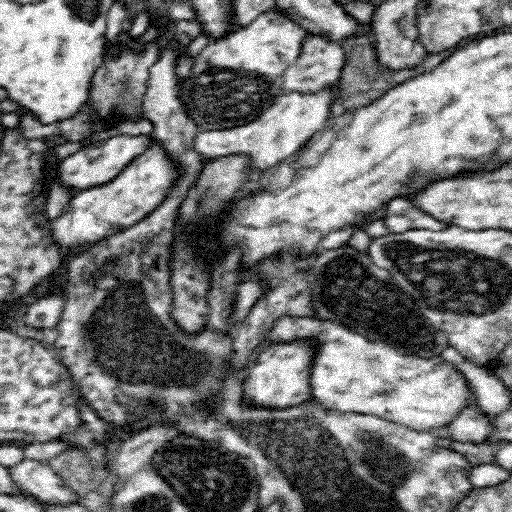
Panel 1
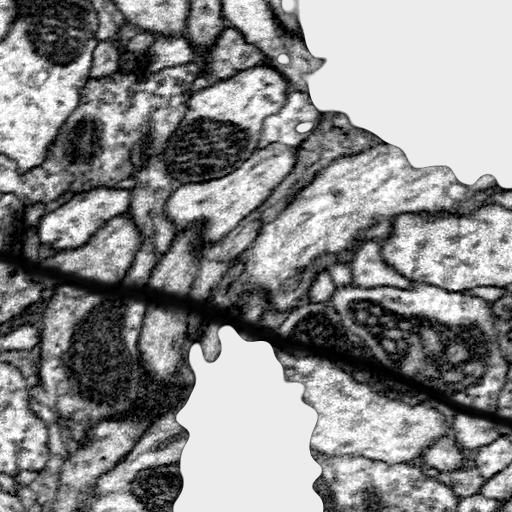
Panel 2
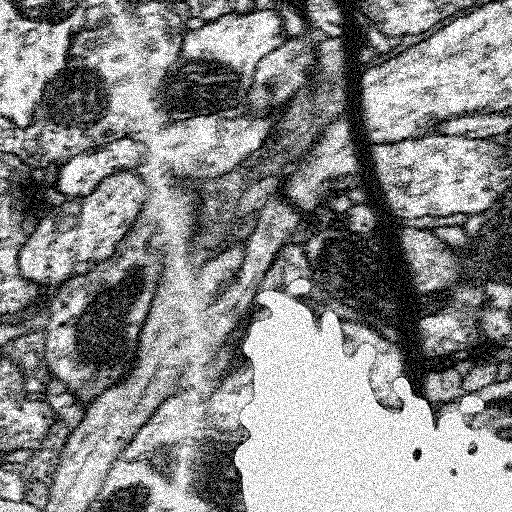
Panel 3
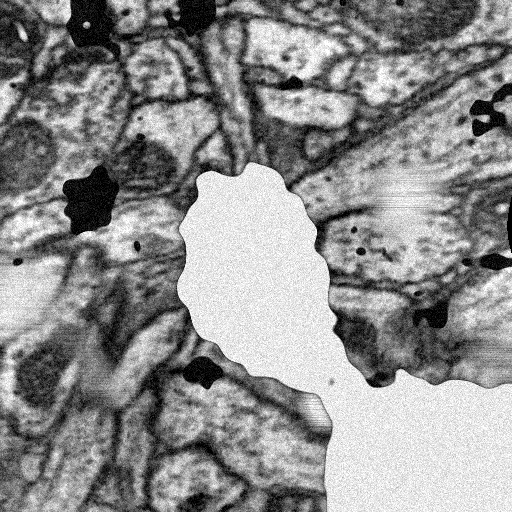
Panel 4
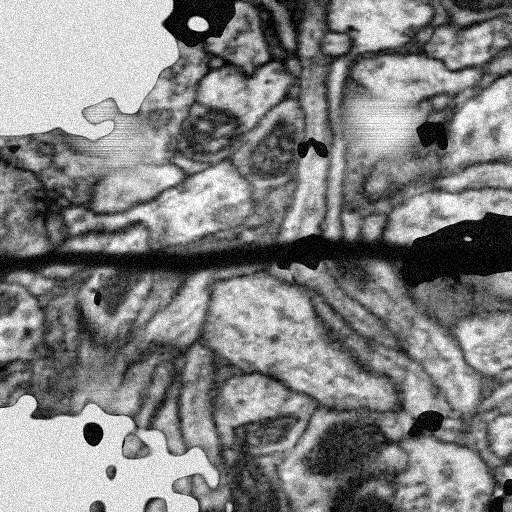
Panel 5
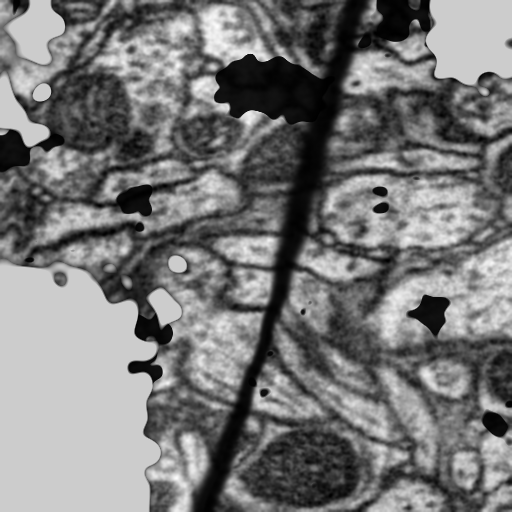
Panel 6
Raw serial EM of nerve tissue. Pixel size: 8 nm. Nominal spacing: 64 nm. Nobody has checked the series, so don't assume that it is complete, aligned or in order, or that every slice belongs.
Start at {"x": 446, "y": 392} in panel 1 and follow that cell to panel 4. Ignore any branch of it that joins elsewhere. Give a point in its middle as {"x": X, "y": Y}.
{"x": 273, "y": 450}

